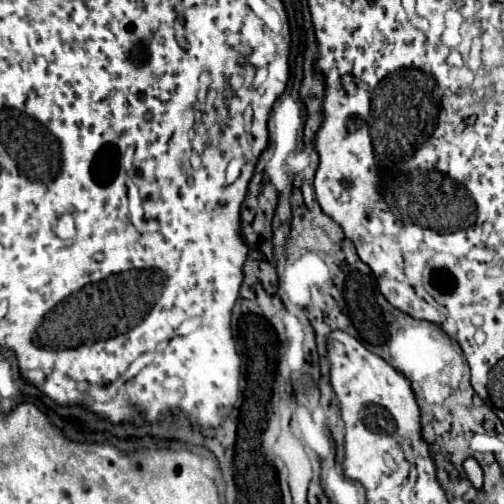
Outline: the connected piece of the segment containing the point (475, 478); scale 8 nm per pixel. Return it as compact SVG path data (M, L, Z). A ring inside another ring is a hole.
M466 459L466 461L464 461L464 469L466 469L466 475L468 475L470 483L472 483L478 491L482 491L484 475L482 475L482 469L480 469L478 461L476 461L476 459Z

